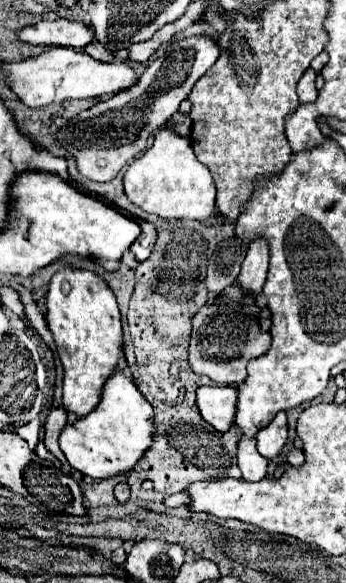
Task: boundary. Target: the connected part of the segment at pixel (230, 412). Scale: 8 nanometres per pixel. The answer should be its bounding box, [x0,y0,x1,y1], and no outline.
[197,387,237,431]

